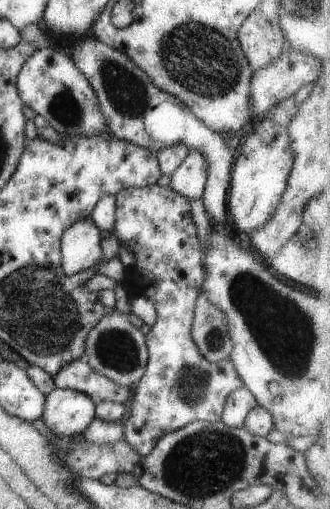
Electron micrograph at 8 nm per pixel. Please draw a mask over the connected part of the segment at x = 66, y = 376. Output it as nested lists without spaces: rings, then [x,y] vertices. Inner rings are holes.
[[[85,359],[74,360],[64,365],[53,379],[58,388],[70,388],[88,394],[94,400],[94,405],[102,400],[126,404],[130,398],[130,387],[118,386],[106,376],[98,374]]]

